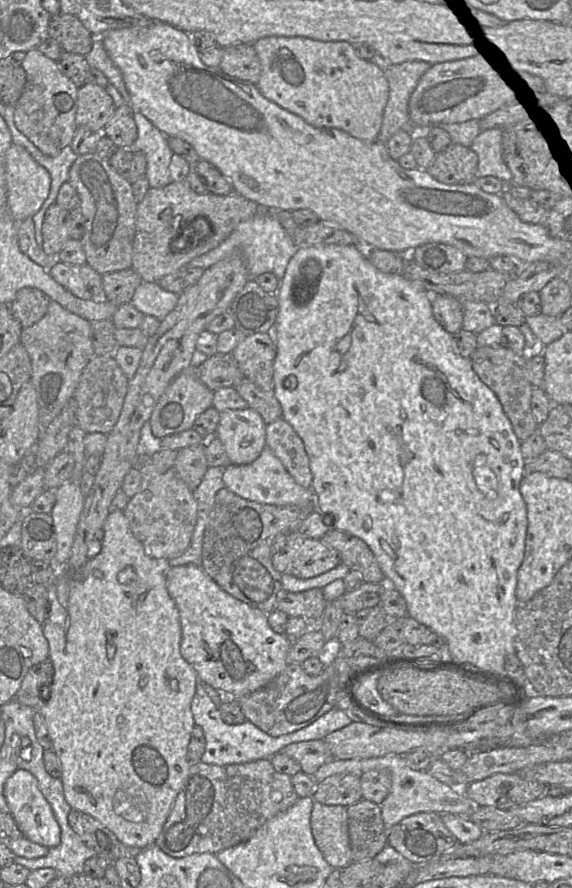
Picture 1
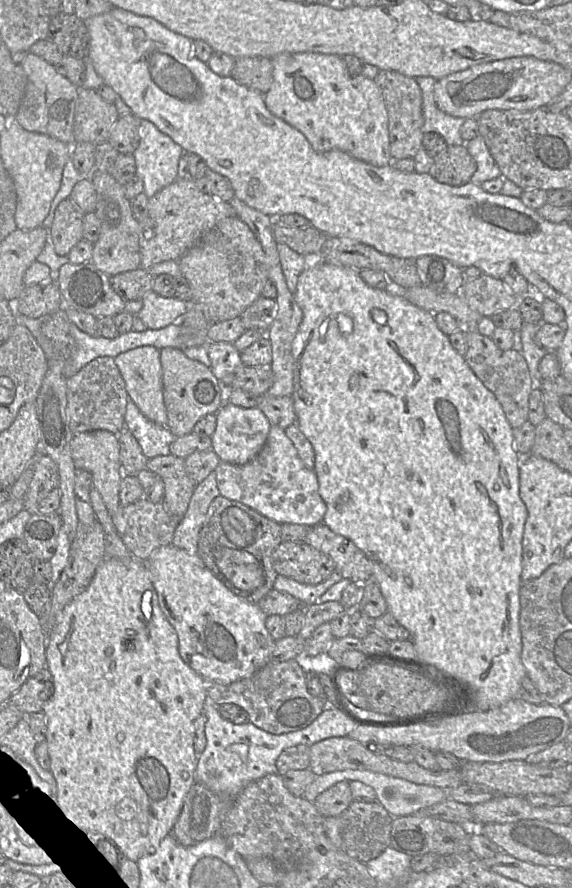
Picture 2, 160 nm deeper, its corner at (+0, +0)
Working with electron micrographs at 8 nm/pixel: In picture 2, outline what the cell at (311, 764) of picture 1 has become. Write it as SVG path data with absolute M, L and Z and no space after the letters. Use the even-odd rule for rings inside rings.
M331 737L309 746L310 762L309 767L315 775L341 771L341 770L368 770L385 774L395 778L401 778L419 785L428 785L443 790L451 790L462 783L459 768L452 770L430 771L419 766L415 761L404 763L393 760L385 754L368 749L357 740L347 737Z

